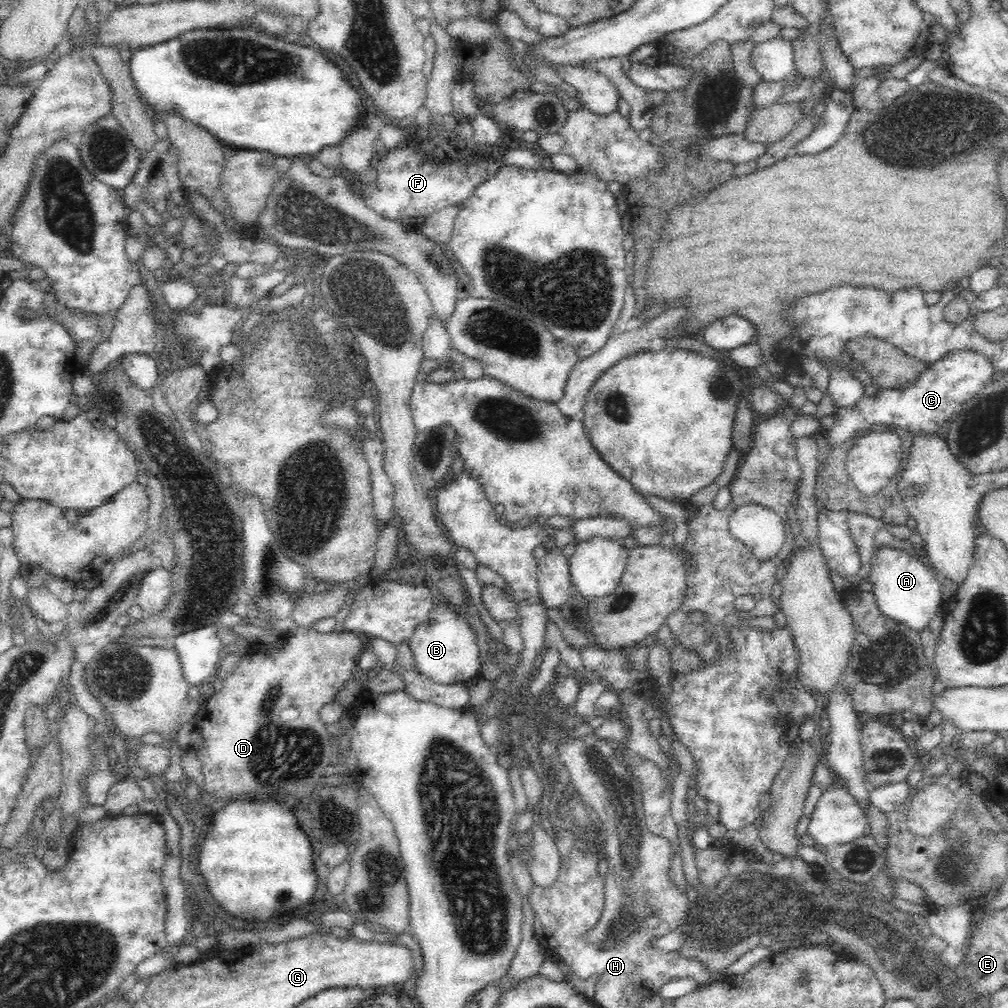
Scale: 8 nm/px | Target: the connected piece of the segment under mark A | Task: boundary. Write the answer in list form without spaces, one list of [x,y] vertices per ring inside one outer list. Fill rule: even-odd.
[[[876,544],[868,580],[873,584],[873,595],[882,614],[891,620],[898,620],[908,629],[923,632],[928,628],[938,608],[944,603],[941,597],[942,580],[933,571],[930,566],[924,566],[918,557],[892,546]]]

